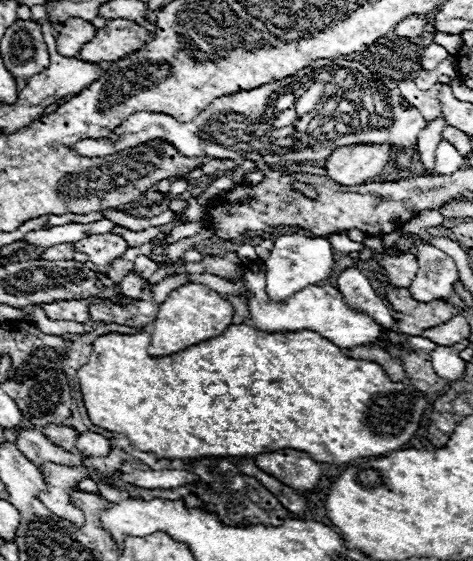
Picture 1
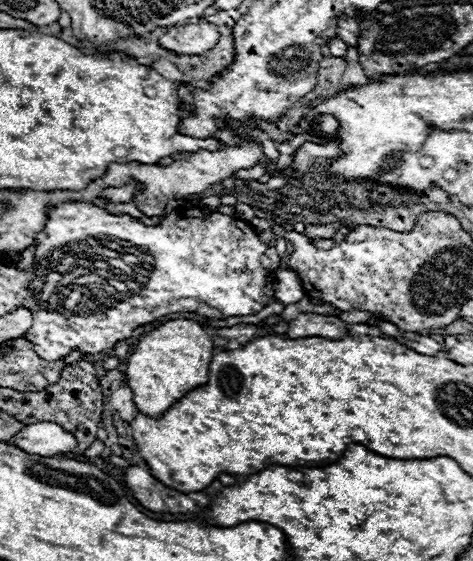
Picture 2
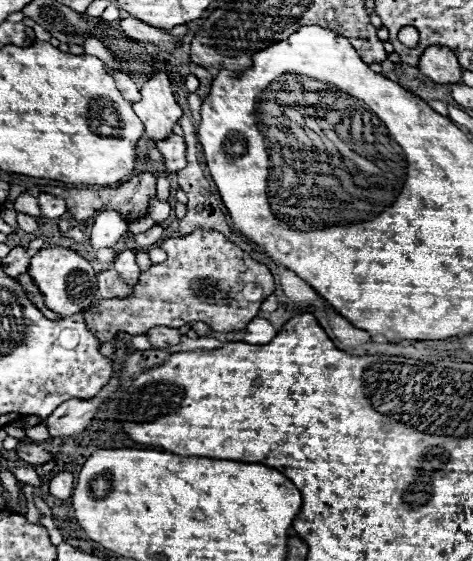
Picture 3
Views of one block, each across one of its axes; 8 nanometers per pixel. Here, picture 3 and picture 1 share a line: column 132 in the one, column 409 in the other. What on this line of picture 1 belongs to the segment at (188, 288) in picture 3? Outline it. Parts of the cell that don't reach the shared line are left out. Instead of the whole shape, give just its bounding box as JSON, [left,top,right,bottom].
[386,286,456,336]

